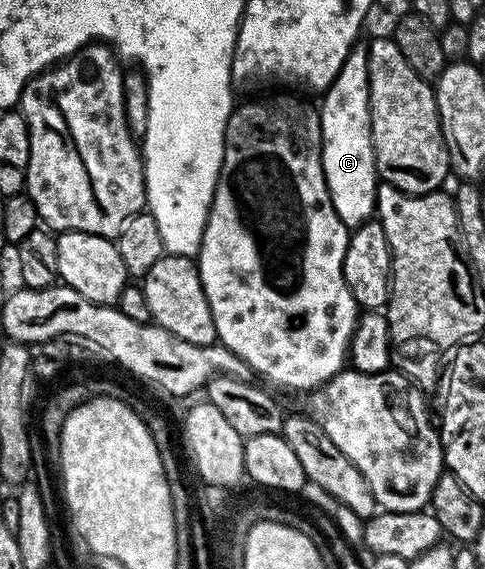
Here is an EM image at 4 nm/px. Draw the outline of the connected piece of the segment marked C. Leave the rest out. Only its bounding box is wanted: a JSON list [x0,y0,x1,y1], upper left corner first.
[319,47,376,227]

